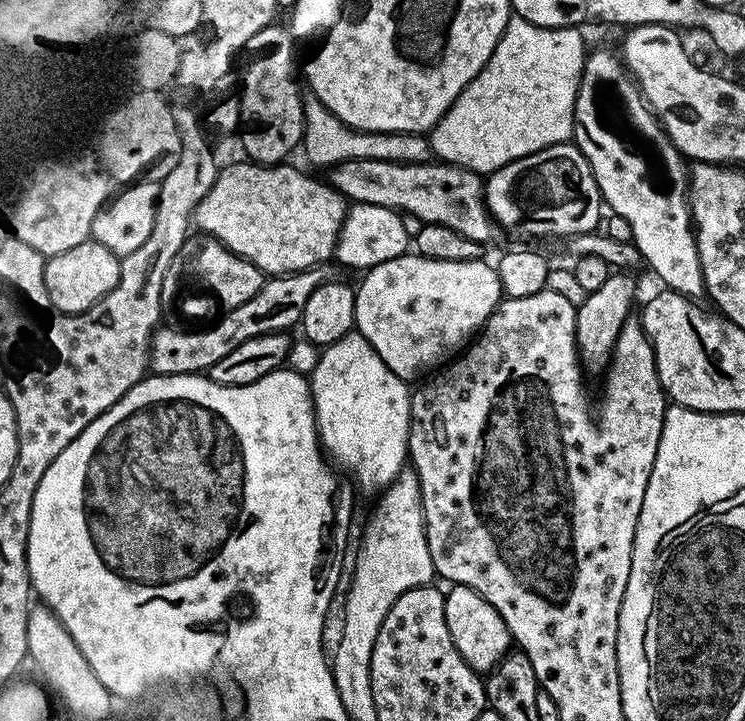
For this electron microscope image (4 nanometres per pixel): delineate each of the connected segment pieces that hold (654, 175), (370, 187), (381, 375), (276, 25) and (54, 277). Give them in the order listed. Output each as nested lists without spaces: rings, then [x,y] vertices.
[[[589,51],[574,106],[574,143],[586,162],[590,162],[603,203],[607,207],[609,204],[615,215],[630,222],[632,243],[640,252],[641,261],[652,267],[665,289],[689,298],[700,298],[706,289],[688,206],[688,172],[680,169],[680,151],[660,134],[653,140],[644,136],[623,140],[616,133],[624,128],[620,120],[649,119],[649,109],[637,92],[636,81],[617,53],[615,56],[612,52]]]
[[[354,158],[333,164],[326,180],[353,205],[391,208],[412,215],[416,222],[450,226],[450,230],[482,245],[487,245],[498,233],[498,225],[484,203],[485,181],[481,173],[459,168],[457,164]]]
[[[358,331],[347,332],[345,336],[338,338],[338,342],[327,345],[321,352],[324,353],[317,358],[316,365],[313,366],[312,372],[310,371],[312,405],[316,411],[316,433],[320,436],[321,449],[337,469],[345,468],[362,487],[369,488],[375,494],[379,493],[392,484],[399,473],[405,471],[406,468],[406,461],[408,460],[408,423],[412,417],[412,398],[409,385],[402,378],[398,378],[398,374],[394,374],[394,370],[390,370],[390,366],[386,366],[386,362],[382,362],[382,358],[378,358],[378,350],[374,350],[374,346],[370,346],[368,339]]]
[[[273,22],[265,26],[262,30],[258,30],[258,34],[254,34],[254,38],[250,38],[246,49],[246,57],[248,56],[248,61],[244,64],[244,89],[238,92],[240,98],[240,114],[242,117],[242,137],[245,142],[245,154],[249,161],[255,162],[257,164],[263,164],[265,166],[271,166],[273,164],[279,164],[281,162],[287,161],[289,159],[288,155],[292,151],[299,149],[301,147],[304,138],[304,106],[306,103],[306,96],[300,93],[300,84],[302,88],[302,80],[298,75],[298,60],[296,64],[296,48],[298,49],[297,41],[294,39],[291,31],[287,27],[284,28],[280,25],[280,22]]]
[[[89,238],[82,246],[66,250],[45,263],[48,303],[60,314],[75,314],[93,308],[106,294],[118,286],[121,257],[115,256],[102,242]]]

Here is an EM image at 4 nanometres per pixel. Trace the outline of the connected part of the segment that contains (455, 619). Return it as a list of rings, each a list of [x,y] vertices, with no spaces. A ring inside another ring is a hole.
[[[452,584],[444,598],[446,610],[446,630],[450,630],[450,638],[454,638],[454,646],[458,646],[458,654],[466,658],[466,662],[474,671],[487,674],[508,655],[514,641],[502,614],[490,606],[472,588],[461,584]]]

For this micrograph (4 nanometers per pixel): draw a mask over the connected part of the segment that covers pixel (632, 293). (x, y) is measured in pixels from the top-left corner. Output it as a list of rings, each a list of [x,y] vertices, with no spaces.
[[[609,271],[606,282],[598,286],[598,290],[587,293],[575,309],[576,350],[583,371],[607,373],[612,363],[612,351],[616,339],[622,333],[622,326],[633,315],[632,303],[636,300],[636,280],[631,271]]]

